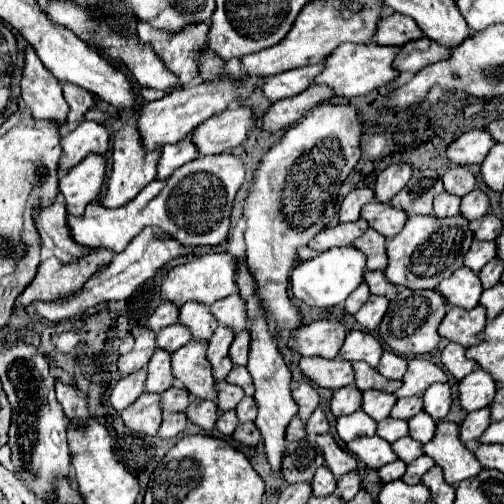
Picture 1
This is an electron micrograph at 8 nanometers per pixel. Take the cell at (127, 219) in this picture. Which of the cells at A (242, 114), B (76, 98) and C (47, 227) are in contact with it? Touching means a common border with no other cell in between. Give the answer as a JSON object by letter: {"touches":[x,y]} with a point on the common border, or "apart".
{"A":{"touches":[216,154]},"B":"apart","C":{"touches":[72,234]}}

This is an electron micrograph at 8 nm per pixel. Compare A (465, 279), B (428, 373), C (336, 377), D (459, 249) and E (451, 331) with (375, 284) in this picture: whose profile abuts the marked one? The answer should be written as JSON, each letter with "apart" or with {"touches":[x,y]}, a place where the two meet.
{"A":"apart","B":"apart","C":"apart","D":{"touches":[389,281]},"E":"apart"}

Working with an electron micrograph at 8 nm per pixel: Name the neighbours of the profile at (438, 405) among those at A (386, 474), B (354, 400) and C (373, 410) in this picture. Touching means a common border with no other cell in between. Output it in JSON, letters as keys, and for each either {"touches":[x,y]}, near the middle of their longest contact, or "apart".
{"A":"apart","B":"apart","C":"apart"}

